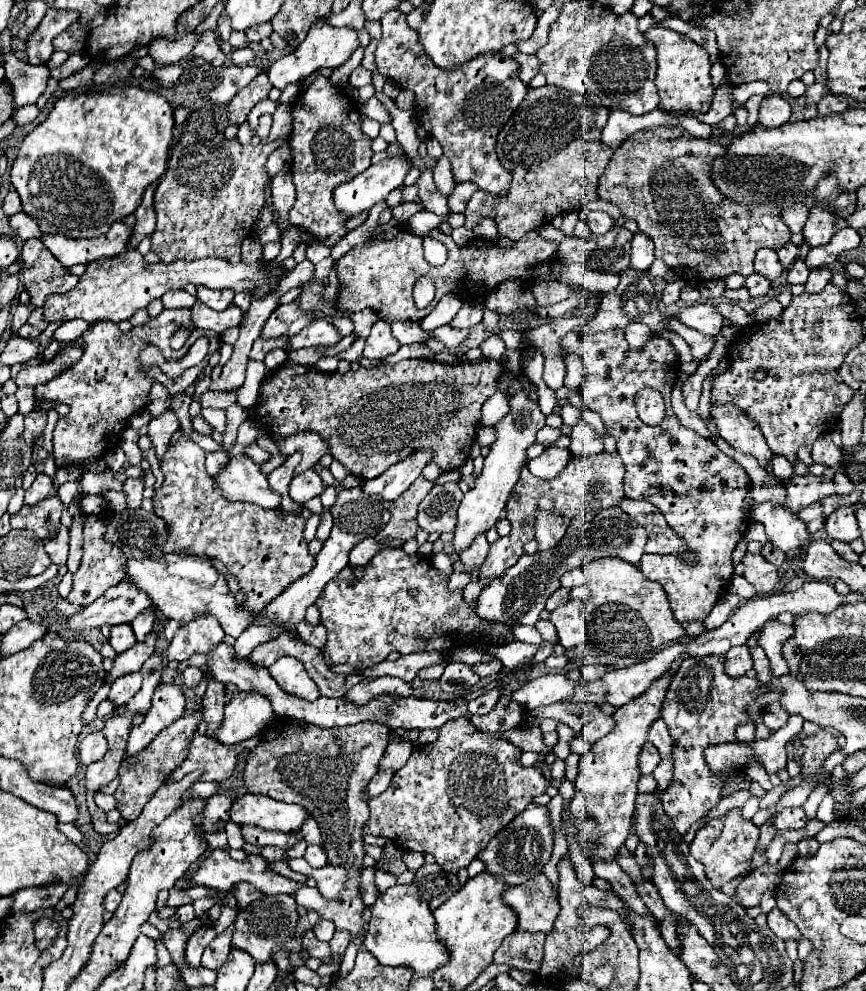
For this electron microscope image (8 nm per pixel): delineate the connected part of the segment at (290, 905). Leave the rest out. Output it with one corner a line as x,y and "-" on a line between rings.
265,895
247,909
237,913
235,919
235,931
233,931
233,947
247,951
257,963
269,963
275,961
275,947
281,947
283,951
297,953
301,949
301,939
295,935
299,923
297,915
297,903
289,895

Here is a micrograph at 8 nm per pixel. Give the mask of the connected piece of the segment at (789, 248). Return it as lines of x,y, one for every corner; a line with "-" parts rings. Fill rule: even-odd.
793,243
781,247
777,253
779,253
779,261
781,261
783,267
791,267
795,263
795,259
797,259
797,247

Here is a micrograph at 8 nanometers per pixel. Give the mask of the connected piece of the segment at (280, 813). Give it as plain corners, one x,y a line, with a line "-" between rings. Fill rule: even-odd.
245,793
233,801
231,821
237,825
255,825
269,831
293,833
299,831
307,819
307,811
301,805
289,805
265,795

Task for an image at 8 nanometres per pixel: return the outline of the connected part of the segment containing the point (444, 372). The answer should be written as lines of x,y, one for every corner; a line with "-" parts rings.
485,357
475,363
459,361
451,365
429,359
407,359
395,365
361,367
355,373
349,371
345,375
321,373
315,367
305,365
283,365
263,381
261,401
257,403
255,413
261,417
263,425
281,435
311,431
311,421
320,421
314,431
331,445
331,455
361,479
375,479
387,467
417,451
433,451
431,463
443,471
455,471
469,459
471,445
477,439
481,407
497,391
503,373
505,365
501,359
491,361

